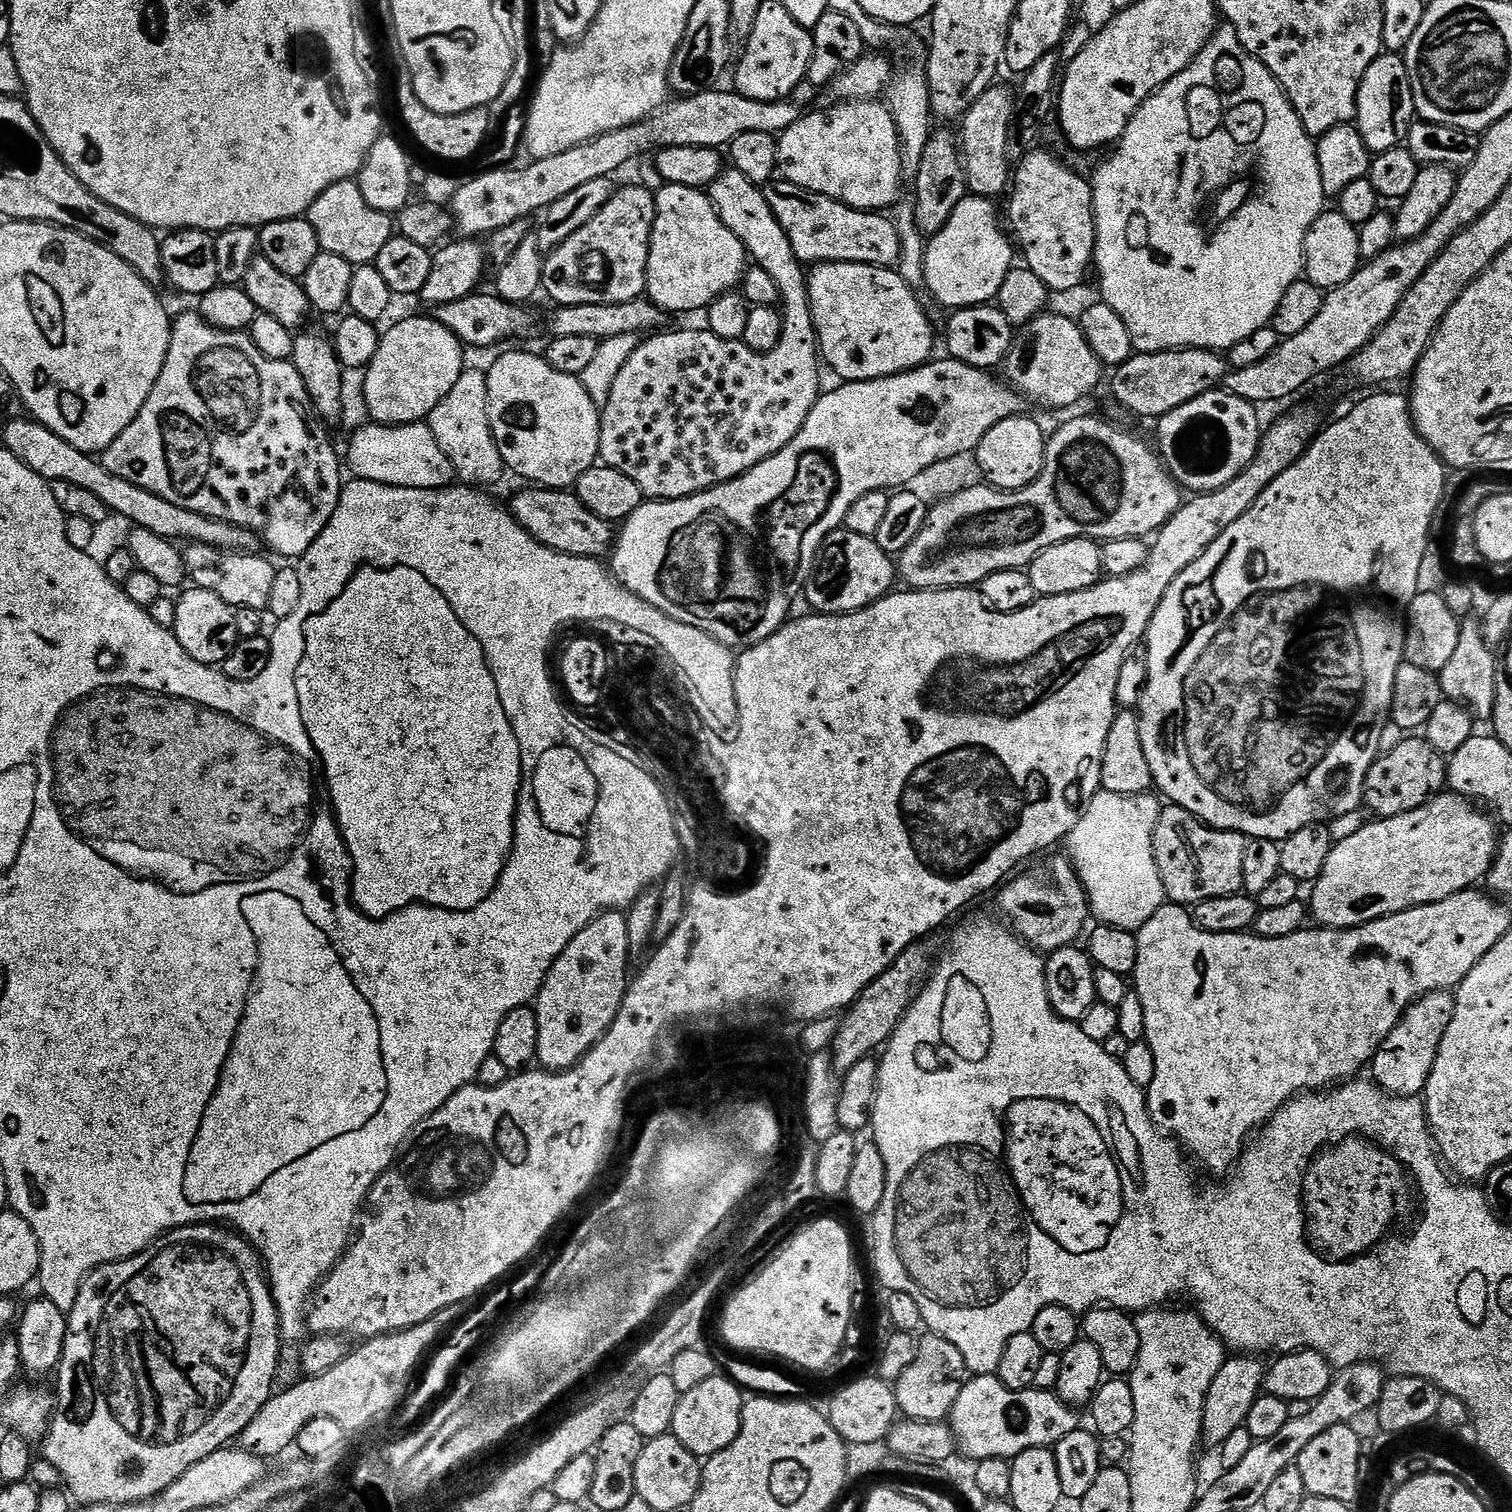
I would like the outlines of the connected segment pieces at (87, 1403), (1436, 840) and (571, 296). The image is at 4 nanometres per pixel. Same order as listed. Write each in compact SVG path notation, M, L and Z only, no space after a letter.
M190 1224L186 1228L176 1228L173 1232L164 1233L146 1251L139 1252L137 1256L132 1256L129 1260L119 1260L113 1264L104 1264L100 1268L96 1268L88 1273L83 1282L80 1283L74 1306L71 1312L67 1313L67 1320L68 1329L66 1330L65 1348L62 1350L60 1365L54 1376L54 1379L56 1378L56 1390L54 1389L55 1415L51 1417L51 1423L48 1424L46 1435L43 1437L43 1440L45 1439L43 1459L50 1466L54 1466L57 1477L62 1481L63 1487L74 1497L77 1505L78 1503L81 1506L90 1504L137 1504L140 1500L149 1500L155 1496L161 1496L166 1490L166 1486L170 1486L170 1482L182 1478L182 1474L186 1474L186 1470L190 1470L190 1466L194 1466L194 1462L202 1462L202 1458L214 1454L220 1448L229 1447L233 1441L240 1437L246 1430L246 1426L250 1426L250 1422L254 1422L254 1414L258 1414L258 1410L262 1410L262 1406L266 1406L266 1402L273 1396L274 1389L277 1387L277 1385L275 1386L276 1371L280 1368L280 1344L282 1345L280 1315L272 1297L272 1289L266 1279L266 1269L261 1261L260 1253L239 1232L229 1230L224 1226Z
M1455 794L1435 796L1418 810L1394 818L1373 819L1358 834L1333 843L1322 874L1311 885L1311 919L1321 928L1361 928L1383 916L1469 891L1492 869L1498 847L1495 827L1491 815Z
M617 187L606 206L602 206L602 210L598 210L598 214L594 214L594 218L582 226L582 230L574 230L574 234L570 234L562 246L547 253L542 288L545 293L548 291L550 299L557 300L557 305L628 303L645 295L648 243L656 217L656 198L651 187L639 187Z

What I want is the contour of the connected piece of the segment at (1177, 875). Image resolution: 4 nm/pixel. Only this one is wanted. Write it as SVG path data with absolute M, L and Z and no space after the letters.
M1177 804L1161 807L1152 835L1152 853L1162 878L1165 897L1171 903L1191 906L1210 898L1237 895L1243 889L1242 857L1249 837L1240 832L1210 828Z

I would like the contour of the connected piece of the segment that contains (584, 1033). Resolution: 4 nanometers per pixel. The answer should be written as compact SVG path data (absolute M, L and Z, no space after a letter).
M613 910L611 912L601 912L598 918L594 918L590 922L590 926L586 926L575 938L570 942L570 946L566 946L566 950L562 950L562 954L554 962L554 966L548 972L548 977L544 979L543 986L540 987L540 992L535 998L534 1007L536 1010L536 1017L538 1018L538 1054L536 1059L541 1069L549 1072L567 1072L586 1053L589 1052L598 1041L610 1030L610 1026L618 1018L618 1010L624 1001L624 995L628 992L630 983L630 972L628 976L628 956L630 957L630 938L626 934L627 915L623 911Z

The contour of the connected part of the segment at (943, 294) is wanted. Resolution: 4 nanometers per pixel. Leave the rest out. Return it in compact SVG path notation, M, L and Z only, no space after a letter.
M965 196L958 206L954 206L950 222L927 241L923 287L928 288L929 294L947 310L992 304L1000 295L1002 282L1006 282L1014 267L1013 241L1007 231L1004 233L1000 229L1002 216L996 213L992 204L995 203L986 196Z

